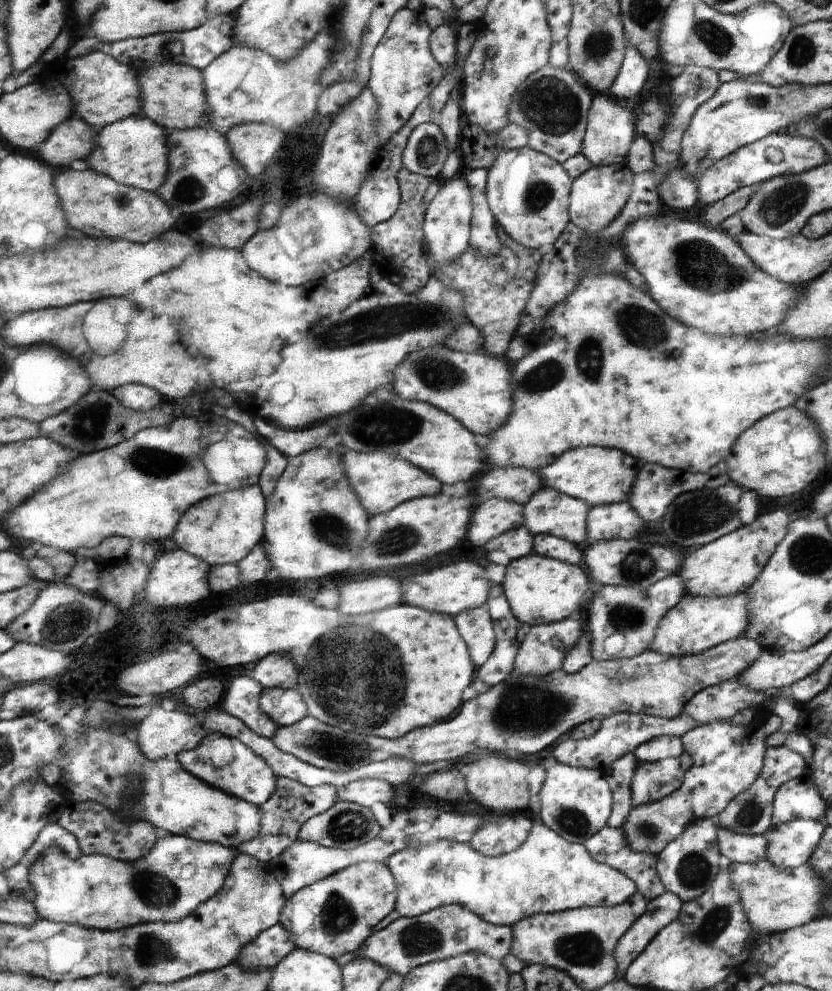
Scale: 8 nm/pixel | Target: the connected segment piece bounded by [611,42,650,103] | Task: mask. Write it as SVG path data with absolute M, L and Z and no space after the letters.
M626 46L626 64L622 64L622 76L618 76L618 84L611 88L612 96L626 103L635 103L644 91L649 64L642 53L634 46Z

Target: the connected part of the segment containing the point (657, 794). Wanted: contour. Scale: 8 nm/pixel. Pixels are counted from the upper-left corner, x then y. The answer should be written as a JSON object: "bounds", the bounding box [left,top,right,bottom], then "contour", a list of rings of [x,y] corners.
{"bounds":[633,758,685,807],"contour":[[[668,758],[654,763],[643,763],[633,776],[633,807],[650,805],[673,795],[684,783],[685,771],[679,758]]]}

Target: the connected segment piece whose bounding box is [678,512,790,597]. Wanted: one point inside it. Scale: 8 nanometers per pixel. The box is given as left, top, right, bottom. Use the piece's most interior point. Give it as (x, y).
(731, 565)

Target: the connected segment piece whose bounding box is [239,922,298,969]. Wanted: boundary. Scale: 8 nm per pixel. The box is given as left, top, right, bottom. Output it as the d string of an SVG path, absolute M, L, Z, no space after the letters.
M278 922L246 946L239 962L244 967L272 969L298 948L294 940L289 930Z

